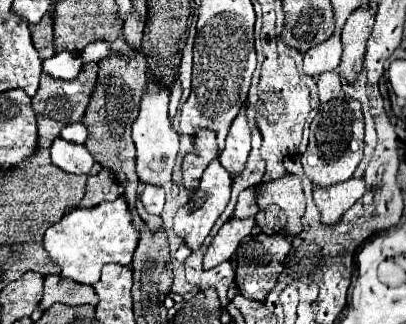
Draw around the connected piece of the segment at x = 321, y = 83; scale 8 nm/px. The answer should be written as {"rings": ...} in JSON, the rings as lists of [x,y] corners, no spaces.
{"rings":[[[333,70],[331,74],[321,74],[317,78],[317,88],[319,88],[319,102],[329,102],[339,96],[341,92],[341,78]]]}

